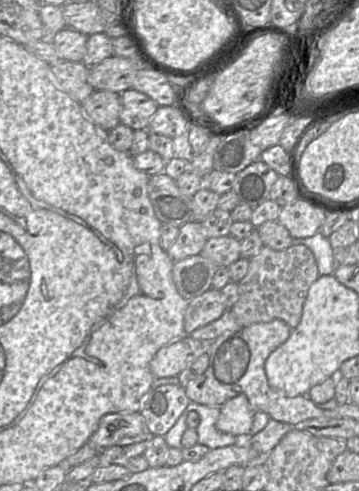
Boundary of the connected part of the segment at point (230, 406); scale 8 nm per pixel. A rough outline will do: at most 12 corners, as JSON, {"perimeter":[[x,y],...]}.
{"perimeter":[[239,394],[221,406],[216,427],[237,438],[269,419]]}

